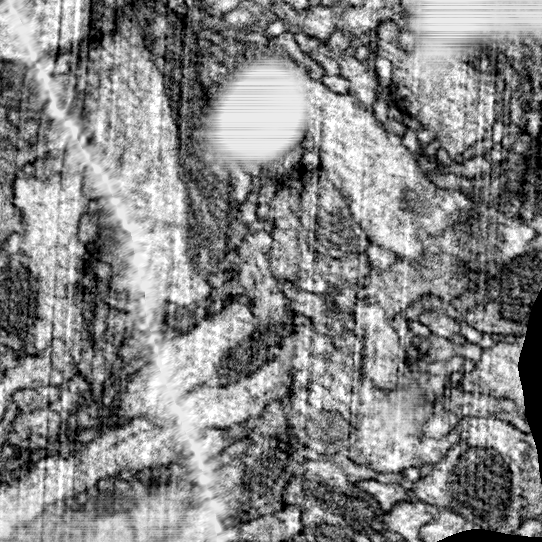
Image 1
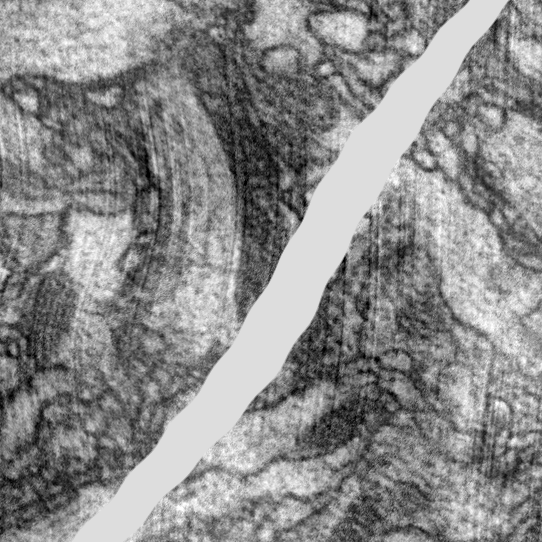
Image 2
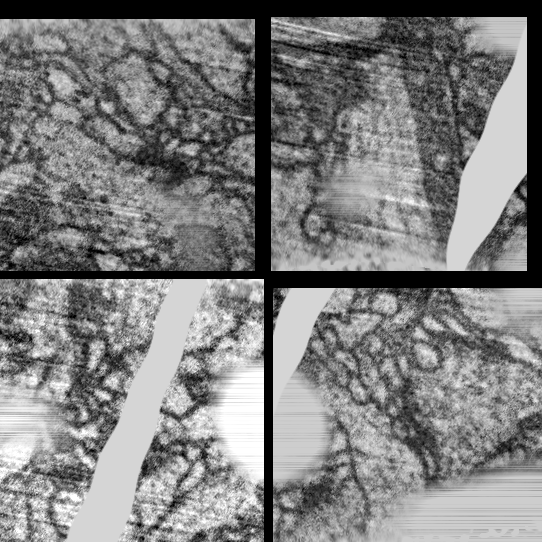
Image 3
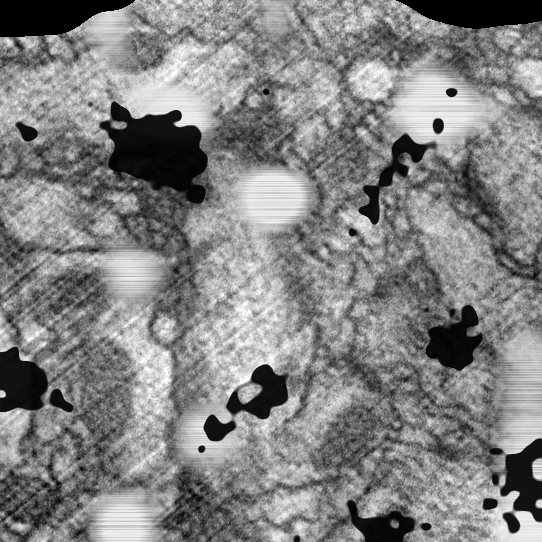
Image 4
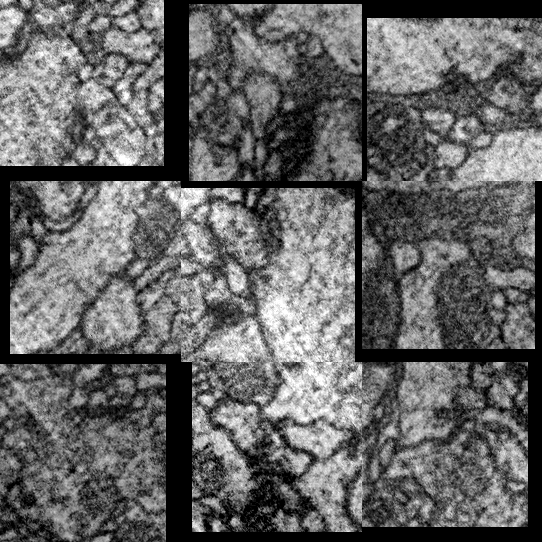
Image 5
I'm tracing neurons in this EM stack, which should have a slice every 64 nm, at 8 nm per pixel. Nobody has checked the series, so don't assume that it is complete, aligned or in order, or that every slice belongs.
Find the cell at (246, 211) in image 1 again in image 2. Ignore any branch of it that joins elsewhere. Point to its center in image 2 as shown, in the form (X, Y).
(354, 250)

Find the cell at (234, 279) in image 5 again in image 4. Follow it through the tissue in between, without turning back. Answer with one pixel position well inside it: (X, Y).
(326, 336)

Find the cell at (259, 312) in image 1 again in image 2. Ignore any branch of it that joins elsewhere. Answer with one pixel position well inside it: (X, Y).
(345, 322)

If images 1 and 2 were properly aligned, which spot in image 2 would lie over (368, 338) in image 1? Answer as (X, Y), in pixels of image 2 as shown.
(448, 413)

